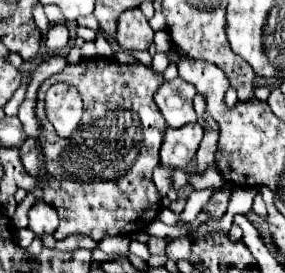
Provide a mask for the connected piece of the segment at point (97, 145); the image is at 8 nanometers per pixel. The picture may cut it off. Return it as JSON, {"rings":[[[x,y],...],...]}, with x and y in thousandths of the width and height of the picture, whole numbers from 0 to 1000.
{"rings":[[[309,212],[232,234],[225,256],[133,322],[133,366],[154,366],[154,337],[189,300],[232,293],[267,315],[295,366],[274,505],[218,513],[175,469],[154,403],[126,403],[147,469],[133,520],[161,571],[161,623],[168,601],[218,593],[218,674],[147,674],[147,733],[189,755],[211,799],[189,872],[225,879],[253,857],[302,857],[351,886],[372,864],[484,857],[547,806],[568,755],[568,725],[533,667],[533,623],[561,601],[554,557],[582,454],[533,352],[575,286],[491,227],[414,234],[393,212]]]}

